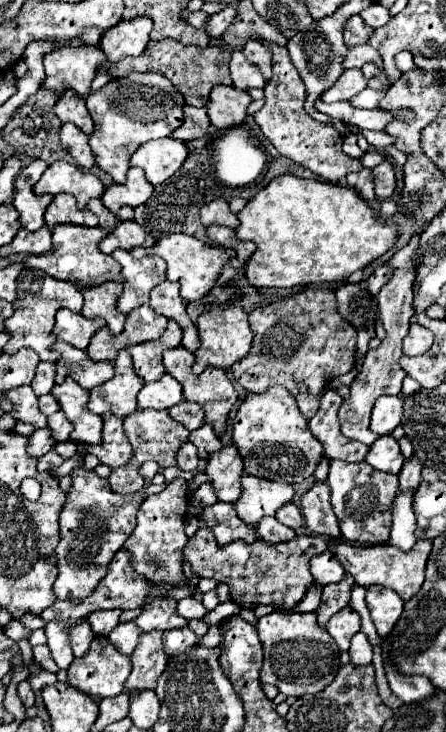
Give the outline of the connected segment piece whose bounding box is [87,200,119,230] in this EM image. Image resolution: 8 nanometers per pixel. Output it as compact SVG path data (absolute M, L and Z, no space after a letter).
M91 200L91 204L87 204L87 208L99 218L99 226L101 226L101 228L113 230L113 228L119 224L119 218L117 218L113 212L109 212L109 210L101 204L101 200Z

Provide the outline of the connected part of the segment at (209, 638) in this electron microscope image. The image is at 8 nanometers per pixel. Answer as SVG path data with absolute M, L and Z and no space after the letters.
M211 626L209 632L199 640L199 644L207 644L207 646L219 646L223 642L223 634L219 626Z

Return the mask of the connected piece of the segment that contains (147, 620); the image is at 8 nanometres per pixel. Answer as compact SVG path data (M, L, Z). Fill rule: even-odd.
M151 598L143 604L143 612L135 620L141 630L173 630L183 628L189 624L183 616L177 614L177 600L175 598Z

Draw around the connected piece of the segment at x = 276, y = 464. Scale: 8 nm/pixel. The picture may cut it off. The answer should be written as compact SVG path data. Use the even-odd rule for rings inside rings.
M271 388L259 396L247 394L235 416L233 442L243 456L247 474L287 484L299 484L309 478L325 456L321 442L311 434L295 398L285 388Z

